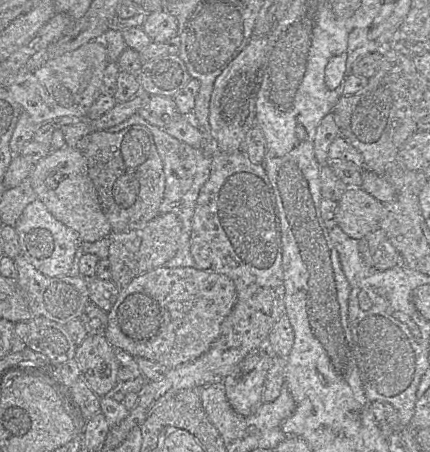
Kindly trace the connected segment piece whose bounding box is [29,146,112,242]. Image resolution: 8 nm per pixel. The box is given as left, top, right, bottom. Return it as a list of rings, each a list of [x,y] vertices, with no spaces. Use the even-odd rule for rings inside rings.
[[[65,146],[59,150],[52,150],[34,165],[29,180],[38,199],[47,210],[55,219],[73,229],[80,241],[95,242],[108,238],[112,233],[111,225],[88,175],[86,160],[77,148]]]

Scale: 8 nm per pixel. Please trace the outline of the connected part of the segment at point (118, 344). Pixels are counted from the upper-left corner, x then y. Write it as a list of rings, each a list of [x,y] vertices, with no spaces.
[[[195,267],[156,268],[135,277],[120,289],[118,298],[108,312],[104,337],[114,347],[133,357],[143,357],[171,369],[192,361],[205,353],[218,338],[221,326],[236,303],[234,282],[226,275]]]

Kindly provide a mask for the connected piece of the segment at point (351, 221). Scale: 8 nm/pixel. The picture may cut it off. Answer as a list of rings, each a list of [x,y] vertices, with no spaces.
[[[349,188],[338,201],[336,223],[349,237],[360,240],[380,228],[384,205],[362,188]]]

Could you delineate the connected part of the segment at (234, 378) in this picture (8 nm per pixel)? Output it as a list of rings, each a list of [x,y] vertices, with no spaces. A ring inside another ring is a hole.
[[[264,346],[241,360],[222,384],[231,407],[243,416],[257,411],[263,403],[263,388],[272,353]]]

